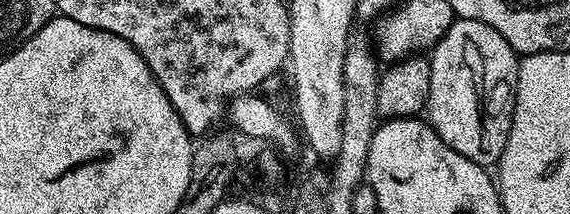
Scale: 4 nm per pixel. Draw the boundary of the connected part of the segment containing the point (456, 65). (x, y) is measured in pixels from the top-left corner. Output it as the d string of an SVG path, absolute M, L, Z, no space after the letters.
M457 19L431 49L431 91L424 107L429 126L459 155L471 159L477 165L496 166L503 155L507 135L511 131L513 100L517 94L517 62L519 54L509 46L507 39L482 21Z

